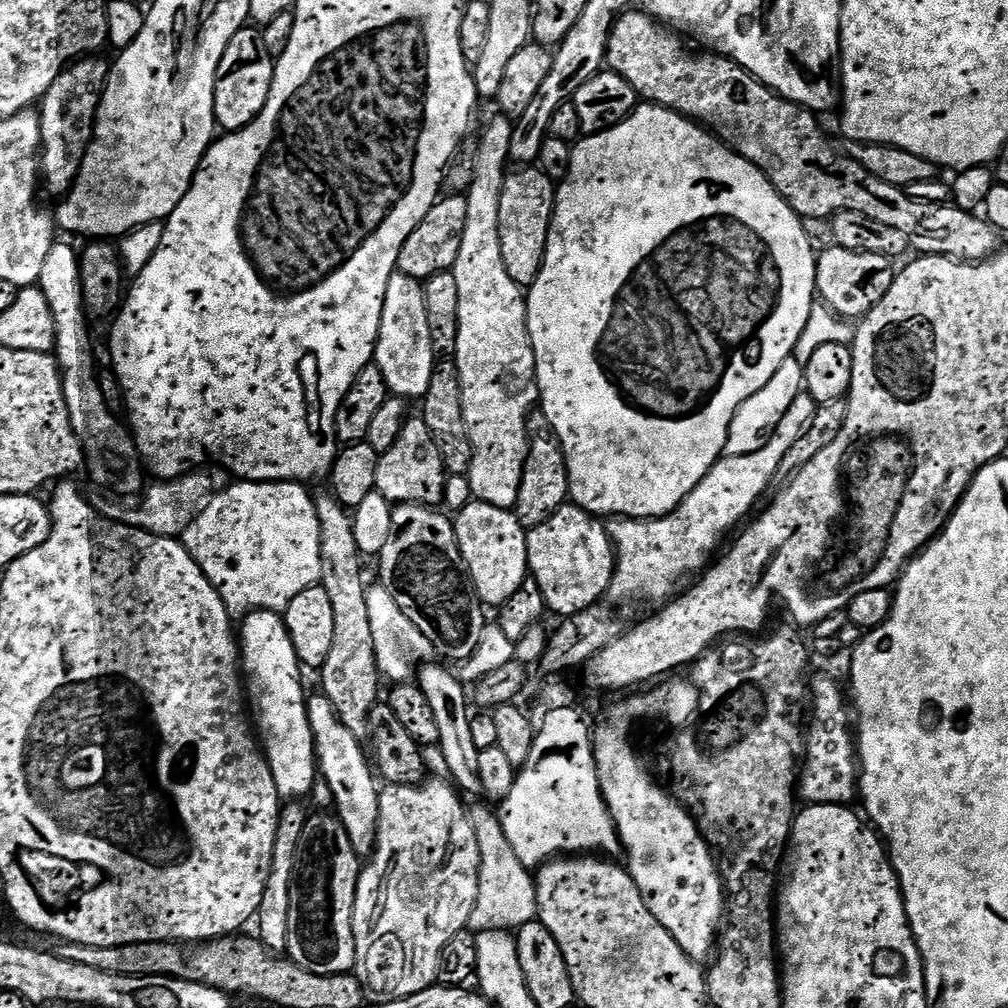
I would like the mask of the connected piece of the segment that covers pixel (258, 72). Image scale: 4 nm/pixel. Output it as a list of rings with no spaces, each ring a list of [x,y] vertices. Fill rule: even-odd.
[[[245,26],[226,46],[226,54],[222,54],[222,62],[218,66],[216,75],[216,89],[214,90],[214,114],[216,123],[225,133],[236,132],[239,128],[245,128],[266,106],[266,98],[270,98],[270,86],[276,69],[274,57],[266,51],[266,42],[262,42],[260,32],[255,27]]]

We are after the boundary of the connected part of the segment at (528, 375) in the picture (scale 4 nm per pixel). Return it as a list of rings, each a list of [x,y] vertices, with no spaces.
[[[503,114],[484,128],[480,141],[474,145],[474,182],[466,193],[466,228],[462,230],[462,246],[458,249],[458,262],[450,269],[458,282],[458,342],[455,362],[462,390],[462,418],[470,438],[472,457],[467,470],[470,490],[481,504],[515,509],[518,486],[522,486],[522,470],[528,453],[528,413],[537,407],[540,391],[536,385],[536,359],[528,333],[528,301],[525,289],[516,285],[506,274],[502,262],[502,242],[498,242],[498,202],[510,161],[510,138],[513,121]]]

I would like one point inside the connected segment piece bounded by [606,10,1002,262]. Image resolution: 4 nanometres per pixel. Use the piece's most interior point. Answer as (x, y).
(784, 140)

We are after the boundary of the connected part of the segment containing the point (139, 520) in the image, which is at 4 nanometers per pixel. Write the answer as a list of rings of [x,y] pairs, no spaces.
[[[205,466],[188,472],[176,480],[152,482],[145,487],[138,502],[133,508],[123,508],[115,499],[95,501],[96,509],[108,520],[118,520],[121,524],[129,524],[131,528],[141,528],[155,536],[183,537],[184,531],[194,522],[194,518],[202,511],[208,501],[213,500],[230,483],[228,469],[219,466]]]

